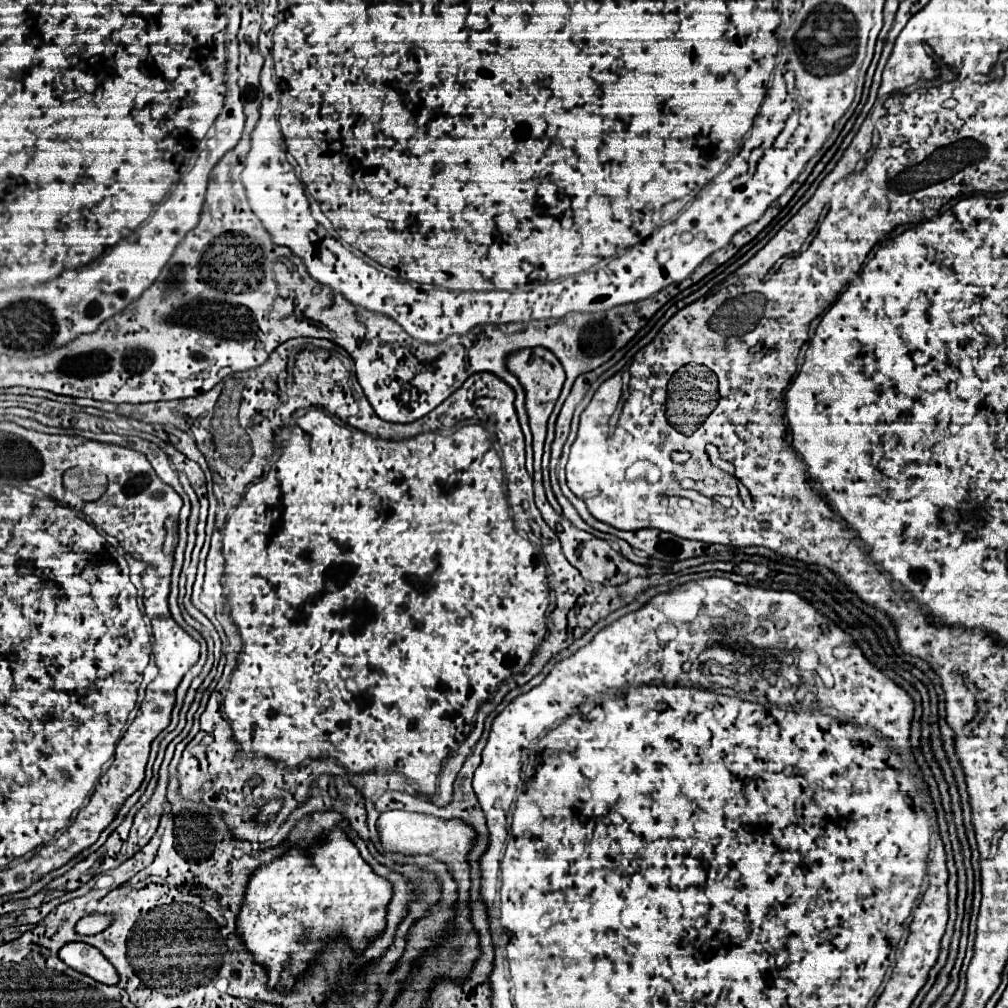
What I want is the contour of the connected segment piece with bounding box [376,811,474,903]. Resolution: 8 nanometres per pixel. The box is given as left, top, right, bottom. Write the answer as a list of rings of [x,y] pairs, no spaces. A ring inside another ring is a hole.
[[[384,811],[378,821],[378,835],[380,835],[380,843],[384,847],[384,851],[392,851],[392,853],[400,853],[406,857],[412,855],[430,855],[434,859],[440,859],[442,863],[446,863],[450,875],[454,877],[456,885],[458,885],[458,901],[468,901],[468,889],[470,889],[470,881],[468,881],[468,863],[466,863],[466,853],[474,841],[474,831],[470,825],[460,823],[458,819],[450,819],[450,821],[442,821],[430,815],[420,815],[420,813],[408,813],[408,811]]]

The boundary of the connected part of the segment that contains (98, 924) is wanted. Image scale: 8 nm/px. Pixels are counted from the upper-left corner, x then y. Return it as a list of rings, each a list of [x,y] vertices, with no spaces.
[[[88,915],[88,917],[82,917],[76,923],[76,933],[94,935],[94,933],[106,929],[108,925],[110,925],[110,917],[106,917],[106,915]]]

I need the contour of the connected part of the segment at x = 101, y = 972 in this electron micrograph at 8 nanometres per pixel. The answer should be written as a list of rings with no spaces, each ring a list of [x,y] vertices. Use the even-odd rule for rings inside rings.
[[[68,943],[60,949],[60,959],[68,967],[92,977],[94,981],[100,981],[100,983],[106,983],[106,985],[118,983],[118,973],[112,967],[112,963],[92,945]]]

